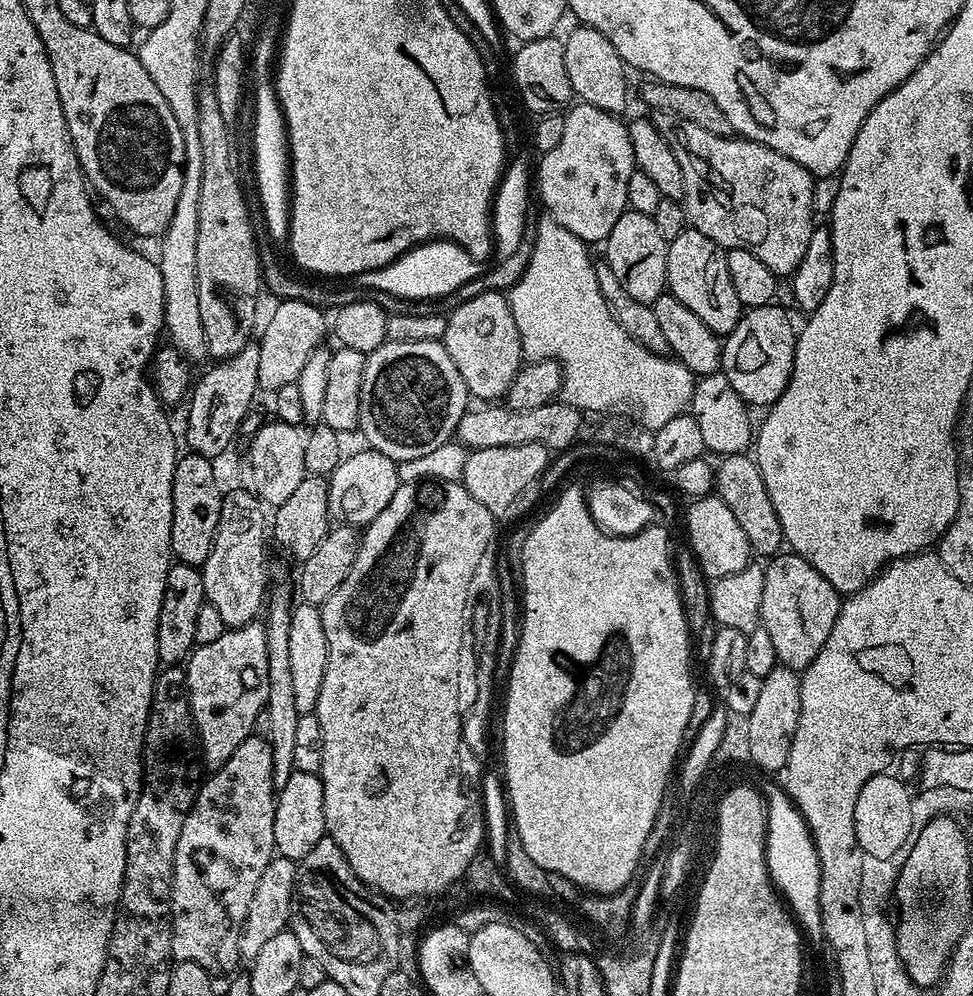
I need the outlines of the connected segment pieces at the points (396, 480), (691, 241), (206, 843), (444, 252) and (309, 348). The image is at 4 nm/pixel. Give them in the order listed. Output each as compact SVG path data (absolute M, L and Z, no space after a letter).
M363 451L353 456L345 455L340 465L327 477L329 513L340 511L350 523L359 526L367 526L371 520L378 518L378 514L390 506L390 498L394 498L402 483L397 461L381 452Z
M691 226L685 227L678 238L668 245L668 286L667 291L682 306L687 306L710 330L724 338L738 326L742 315L742 306L738 294L734 294L734 282L730 282L730 266L725 249L715 244L706 234Z
M250 735L230 754L225 764L211 773L212 777L205 779L200 785L200 792L196 795L194 806L188 812L186 822L182 826L182 834L176 843L176 857L174 858L174 874L172 875L172 955L179 962L194 962L202 966L202 970L213 974L237 971L236 964L241 963L240 958L240 933L244 930L246 914L250 910L250 901L254 899L254 890L258 890L258 878L262 878L262 870L272 860L276 852L274 842L274 814L276 813L277 793L272 787L272 775L274 774L274 758L272 757L272 745L263 736Z
M428 241L404 252L384 268L361 272L354 278L354 284L361 290L372 288L406 300L440 300L468 282L466 272L460 272L460 266L464 266L460 251L462 248L452 241Z
M281 299L276 305L272 317L264 324L264 333L258 336L258 382L261 389L269 388L272 394L282 386L294 384L306 360L326 340L326 316L321 309L298 300Z

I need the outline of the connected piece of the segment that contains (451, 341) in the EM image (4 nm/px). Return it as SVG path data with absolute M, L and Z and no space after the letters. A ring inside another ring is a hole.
M483 292L478 294L478 298L470 298L470 302L462 302L462 306L451 309L447 318L442 343L450 354L450 362L458 366L462 382L466 382L469 393L475 399L476 396L480 399L477 401L499 401L522 371L522 361L525 359L507 295L502 292Z

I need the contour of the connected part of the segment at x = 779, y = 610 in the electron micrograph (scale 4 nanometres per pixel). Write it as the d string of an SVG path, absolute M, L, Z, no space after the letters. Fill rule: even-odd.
M791 550L781 551L763 565L762 606L760 607L760 627L770 634L774 654L783 667L803 670L818 658L818 650L826 646L830 630L840 613L841 593L826 582L806 558L797 556Z

